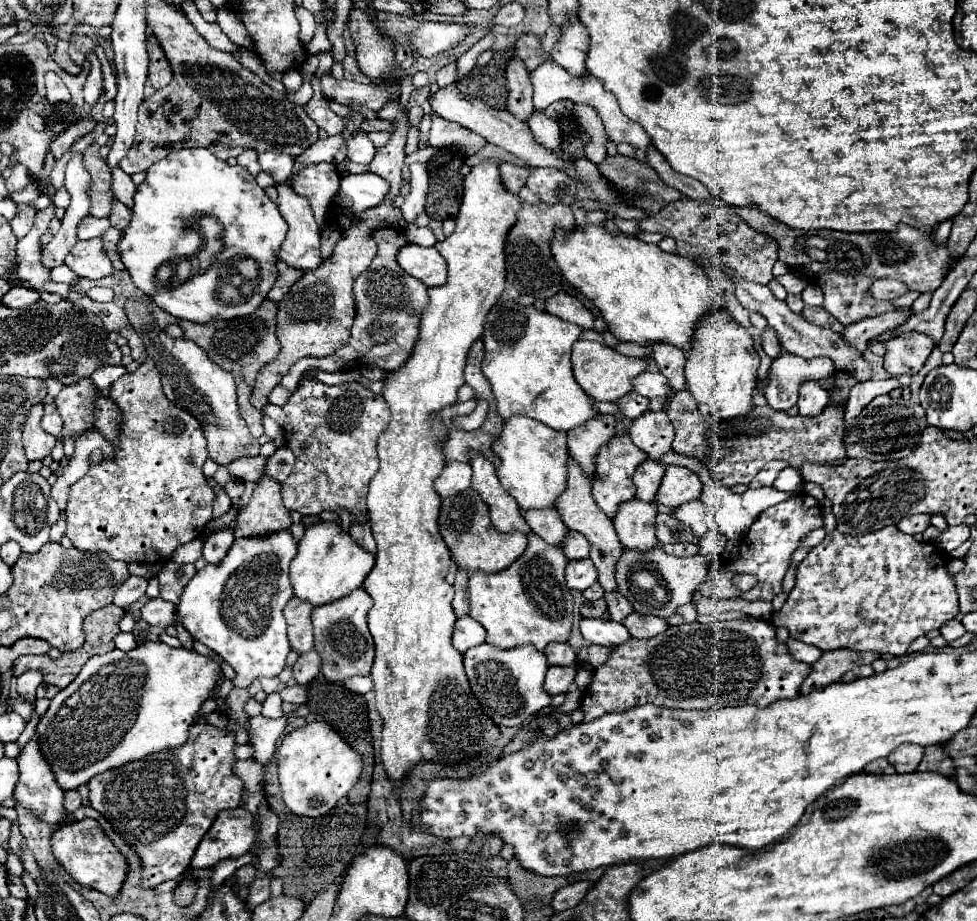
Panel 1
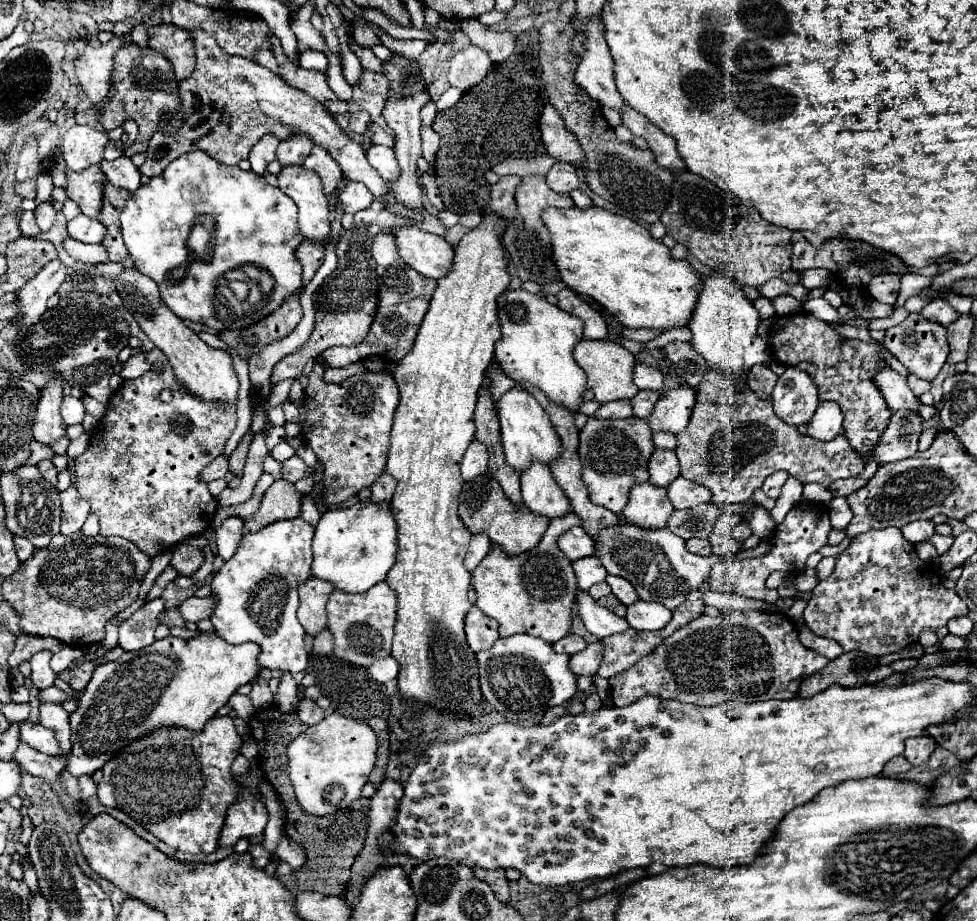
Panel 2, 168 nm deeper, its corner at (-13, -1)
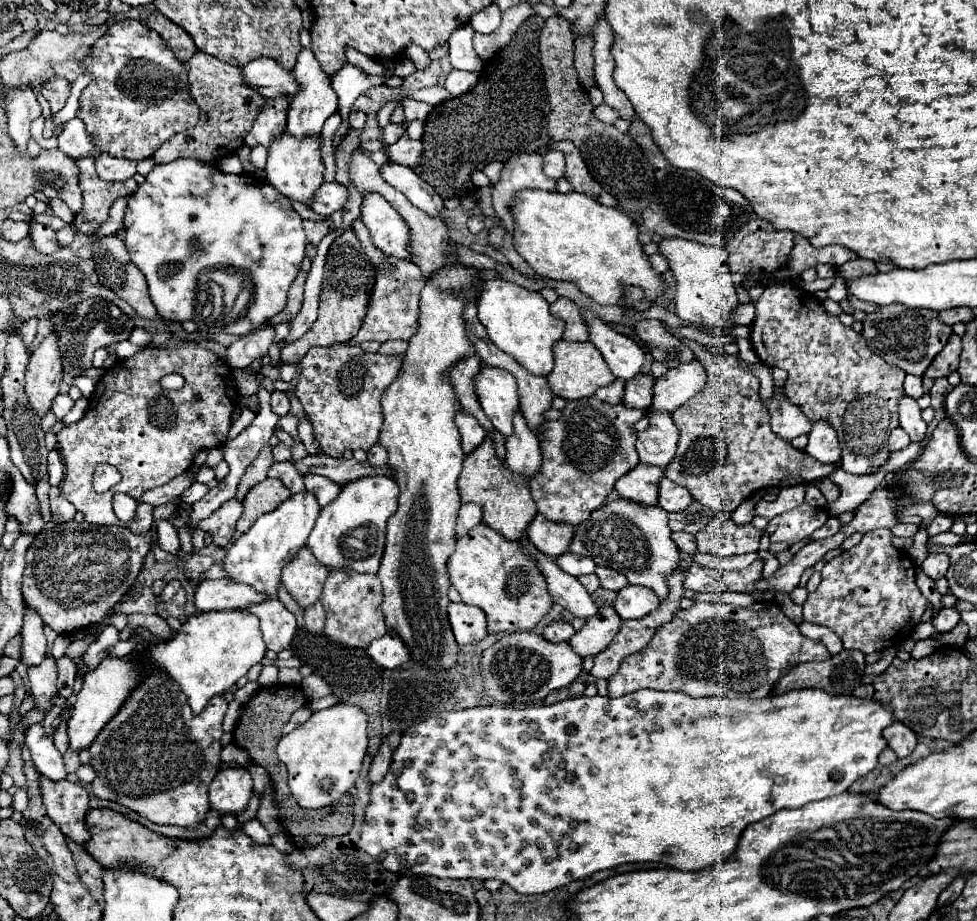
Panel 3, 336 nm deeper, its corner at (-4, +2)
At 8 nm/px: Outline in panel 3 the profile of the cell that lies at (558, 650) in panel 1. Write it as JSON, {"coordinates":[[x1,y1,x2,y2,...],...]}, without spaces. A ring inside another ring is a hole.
{"coordinates":[[551,623,543,629,543,637,551,643,565,643,571,639,573,633,575,629,571,627,571,623]]}

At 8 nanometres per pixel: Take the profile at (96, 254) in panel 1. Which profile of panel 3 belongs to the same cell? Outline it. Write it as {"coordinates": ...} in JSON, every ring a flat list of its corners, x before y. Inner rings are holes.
{"coordinates":[[37,223,37,225,31,229,33,247,35,247,37,251,41,251,41,253,47,253,47,255,59,251,61,245,57,243,55,235,57,235,57,233,55,233,49,225,41,225,41,223]]}

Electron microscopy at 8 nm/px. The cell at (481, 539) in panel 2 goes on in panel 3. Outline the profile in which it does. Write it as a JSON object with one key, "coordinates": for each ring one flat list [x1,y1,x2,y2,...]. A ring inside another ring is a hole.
{"coordinates":[[461,503,457,517,457,535,467,535,473,527,481,523,481,509,475,503]]}

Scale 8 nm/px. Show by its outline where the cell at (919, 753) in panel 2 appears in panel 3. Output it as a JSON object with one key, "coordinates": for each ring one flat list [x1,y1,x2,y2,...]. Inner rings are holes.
{"coordinates":[[895,721,891,727,883,729,883,737,887,739,889,747,897,753,899,759,911,755,915,745,917,745,917,735,909,727,899,723,899,721]]}

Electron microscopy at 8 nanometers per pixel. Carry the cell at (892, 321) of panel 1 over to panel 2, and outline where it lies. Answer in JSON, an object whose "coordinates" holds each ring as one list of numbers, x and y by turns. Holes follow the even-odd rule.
{"coordinates":[[936,298,930,304,926,304,922,310,922,316,932,322,940,322,942,326,950,326,954,320,960,318,960,314,944,298]]}

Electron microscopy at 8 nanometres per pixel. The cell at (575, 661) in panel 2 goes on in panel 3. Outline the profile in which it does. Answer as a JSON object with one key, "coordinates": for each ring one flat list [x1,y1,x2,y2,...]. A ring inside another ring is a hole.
{"coordinates":[[601,607,599,613,593,619,587,619,585,627,571,637,569,645,577,655,581,655,581,659,593,657,611,643,611,639,619,631,619,625,621,625,621,619,615,613,615,609]]}

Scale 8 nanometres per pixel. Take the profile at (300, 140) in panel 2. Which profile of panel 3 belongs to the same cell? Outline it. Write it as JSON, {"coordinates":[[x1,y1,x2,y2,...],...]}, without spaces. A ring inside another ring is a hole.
{"coordinates":[[303,49,299,53,297,65,293,69,293,75,295,75,297,83,301,85,301,91,291,101,291,107,289,107,289,113,287,113,287,127,285,127,285,131,289,135,293,135,293,137,299,137,299,139,301,137,315,137,321,131,325,119,337,109,337,95,331,89,329,77,319,67,319,61,315,59,315,55,313,55,311,49]]}

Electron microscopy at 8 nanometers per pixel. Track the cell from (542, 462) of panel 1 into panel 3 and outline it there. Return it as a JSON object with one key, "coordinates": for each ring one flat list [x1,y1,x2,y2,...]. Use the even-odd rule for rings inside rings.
{"coordinates":[[483,367,475,379,475,391,493,427,503,437,509,437,513,433,513,417,519,411,515,377,497,367]]}

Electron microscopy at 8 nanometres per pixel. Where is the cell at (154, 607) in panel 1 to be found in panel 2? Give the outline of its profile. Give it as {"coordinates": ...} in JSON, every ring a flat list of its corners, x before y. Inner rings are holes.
{"coordinates":[[212,594,206,598,198,598,198,596,188,598,182,602,180,612,186,622,198,622,202,618,210,618,214,612,214,598,212,598]]}

